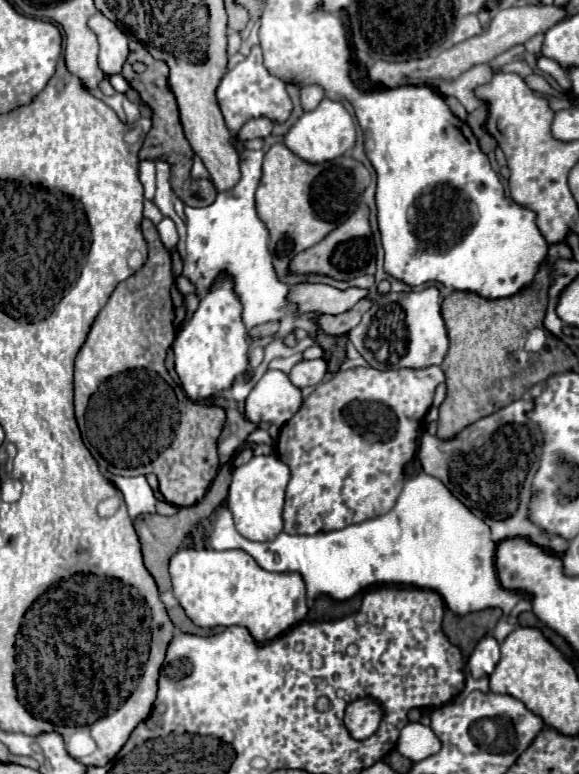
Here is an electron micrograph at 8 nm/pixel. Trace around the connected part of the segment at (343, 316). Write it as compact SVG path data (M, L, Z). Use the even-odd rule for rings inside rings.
M362 299L356 303L350 311L340 313L340 315L318 315L318 323L326 335L346 335L350 329L354 329L362 315L372 307L370 299Z

